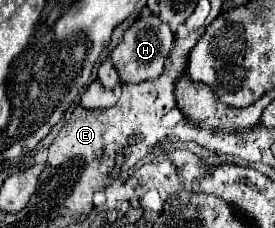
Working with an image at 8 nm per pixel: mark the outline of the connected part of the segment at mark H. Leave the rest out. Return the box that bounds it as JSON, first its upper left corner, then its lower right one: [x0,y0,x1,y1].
[110,16,174,84]

